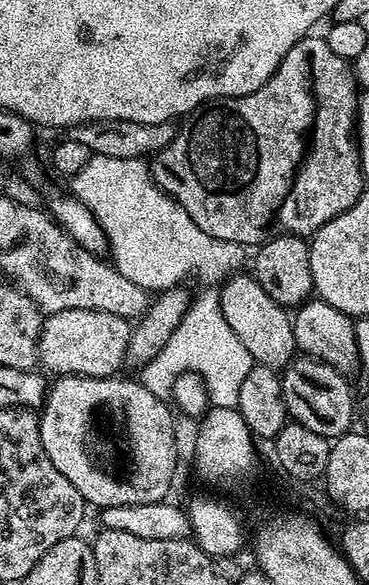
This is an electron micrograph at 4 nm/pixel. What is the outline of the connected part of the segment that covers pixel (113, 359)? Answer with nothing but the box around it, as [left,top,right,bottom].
[39,310,132,378]

